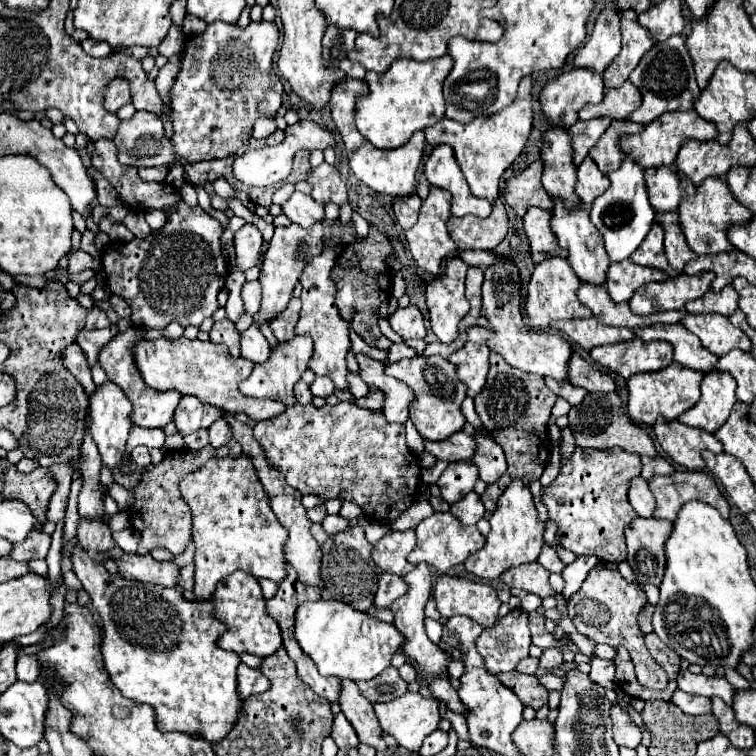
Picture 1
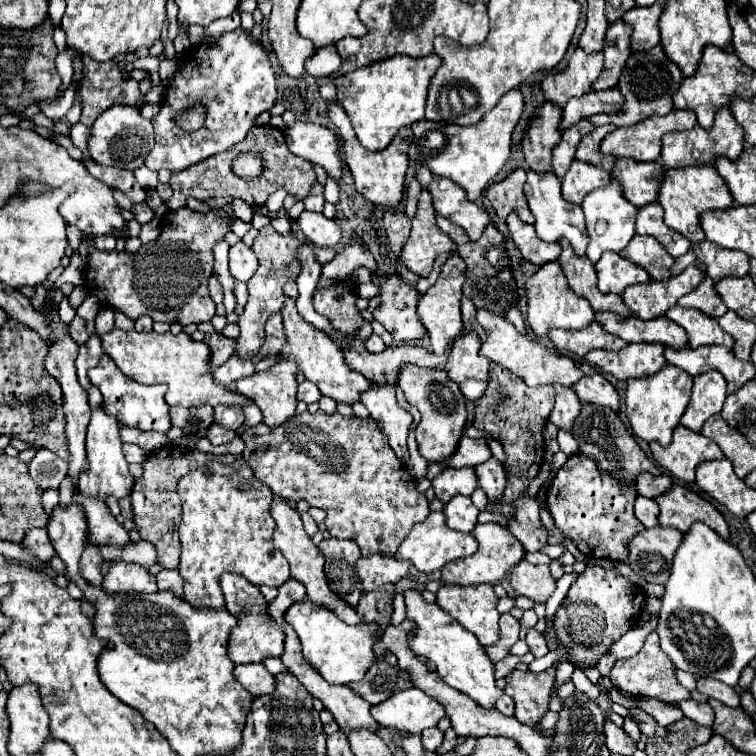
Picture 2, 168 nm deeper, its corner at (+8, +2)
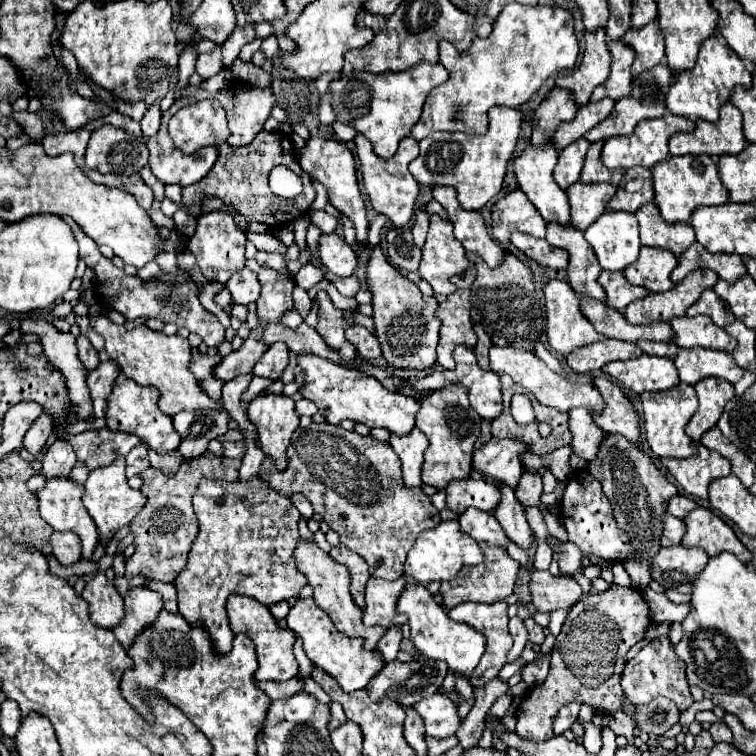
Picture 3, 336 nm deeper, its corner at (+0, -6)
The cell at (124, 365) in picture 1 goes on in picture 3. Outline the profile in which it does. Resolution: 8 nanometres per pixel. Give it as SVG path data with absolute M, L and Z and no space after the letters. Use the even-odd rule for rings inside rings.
M123 373L117 377L111 397L109 397L109 407L107 407L107 427L111 431L125 431L125 433L133 433L137 435L143 443L149 445L149 449L157 451L157 453L169 453L175 451L181 443L179 433L173 427L173 421L169 415L161 413L157 407L157 397L159 391L155 387L143 387L137 385L135 381L131 381L129 377L125 377Z

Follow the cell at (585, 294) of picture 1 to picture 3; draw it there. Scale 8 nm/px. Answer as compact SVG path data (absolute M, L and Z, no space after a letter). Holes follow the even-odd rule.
M557 221L547 223L547 243L553 247L561 247L569 253L569 285L577 295L589 295L603 301L603 287L597 283L597 277L601 275L601 265L583 237L581 231L573 227L559 225Z

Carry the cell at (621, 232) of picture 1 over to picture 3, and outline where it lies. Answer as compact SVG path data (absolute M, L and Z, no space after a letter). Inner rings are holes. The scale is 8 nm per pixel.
M603 213L595 223L589 225L585 239L591 243L605 271L623 271L639 257L641 241L635 213Z

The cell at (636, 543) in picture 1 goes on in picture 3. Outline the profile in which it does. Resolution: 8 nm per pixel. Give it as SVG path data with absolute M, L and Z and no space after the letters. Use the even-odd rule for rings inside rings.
M683 545L677 547L663 547L657 557L653 559L651 565L651 573L653 579L659 581L665 587L675 587L677 583L677 591L689 595L693 589L693 581L697 579L697 575L703 571L703 567L707 565L709 557L707 553L703 553L703 549L687 549ZM671 573L683 573L687 577L679 577L679 579L665 579Z

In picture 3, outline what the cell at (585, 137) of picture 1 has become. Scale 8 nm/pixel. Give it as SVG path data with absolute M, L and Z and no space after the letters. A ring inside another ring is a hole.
M579 139L567 145L559 153L559 161L555 165L555 181L561 189L567 189L569 185L579 181L579 173L583 169L587 149L589 149L589 143L585 139Z

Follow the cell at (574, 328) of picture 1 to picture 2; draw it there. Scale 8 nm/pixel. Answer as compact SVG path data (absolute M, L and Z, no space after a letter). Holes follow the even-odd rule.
M593 321L585 329L551 329L547 337L561 353L579 355L579 357L583 357L591 349L619 351L627 345L627 341L623 341L621 337L607 333L597 321Z

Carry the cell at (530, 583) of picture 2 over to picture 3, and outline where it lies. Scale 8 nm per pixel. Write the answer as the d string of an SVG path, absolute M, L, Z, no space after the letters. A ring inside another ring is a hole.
M533 571L529 589L533 605L541 613L573 607L585 595L573 577L557 577L549 571Z

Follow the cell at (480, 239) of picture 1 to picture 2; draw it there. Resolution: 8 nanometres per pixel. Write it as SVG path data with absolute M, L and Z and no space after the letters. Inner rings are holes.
M441 215L437 217L437 225L439 225L439 229L441 229L445 235L449 235L449 237L453 239L453 243L457 245L457 253L461 255L461 259L463 259L465 265L467 265L467 281L465 281L465 285L463 285L463 295L469 297L469 299L475 303L477 309L489 309L489 311L495 311L495 313L499 313L499 315L505 315L505 311L509 309L509 305L515 305L515 303L517 303L519 295L517 295L517 285L515 285L515 281L511 279L511 273L509 273L507 269L503 269L505 277L493 279L497 273L501 273L501 269L491 267L489 261L485 259L485 251L487 251L491 245L499 245L499 243L505 241L503 235L497 231L497 227L495 227L493 223L489 223L489 225L485 227L481 239L479 239L479 241L471 241L471 239L467 237L467 233L463 233L463 229L459 229L459 225L449 223L449 221L447 221L445 217L441 217Z

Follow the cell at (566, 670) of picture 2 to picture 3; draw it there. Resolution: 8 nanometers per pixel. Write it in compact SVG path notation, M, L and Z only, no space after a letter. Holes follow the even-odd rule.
M571 703L571 705L565 705L563 709L559 709L557 719L555 719L555 723L553 723L553 731L555 731L555 733L563 733L565 729L569 729L569 727L575 723L575 719L577 719L579 707L581 707L581 705Z

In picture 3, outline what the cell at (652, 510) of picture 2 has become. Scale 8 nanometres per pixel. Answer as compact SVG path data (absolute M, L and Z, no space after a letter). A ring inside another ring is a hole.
M671 513L667 517L663 517L663 537L661 537L661 545L663 547L673 547L673 545L681 545L681 539L687 531L685 523L677 517L673 517Z

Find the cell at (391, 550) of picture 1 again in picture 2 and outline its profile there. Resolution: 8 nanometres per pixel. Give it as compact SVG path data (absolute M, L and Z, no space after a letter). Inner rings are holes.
M369 555L367 559L357 561L357 573L363 581L365 591L373 591L383 583L397 583L401 577L407 575L411 563L409 561L397 561L391 555Z

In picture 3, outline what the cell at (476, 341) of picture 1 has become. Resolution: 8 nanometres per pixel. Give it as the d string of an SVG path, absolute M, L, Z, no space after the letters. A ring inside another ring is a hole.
M457 347L455 349L455 361L457 361L457 367L453 371L439 371L439 373L431 373L423 379L413 381L413 387L415 389L443 389L447 387L451 381L453 383L461 383L467 391L469 391L469 403L471 407L487 421L493 421L501 415L503 411L503 403L501 403L501 383L499 383L499 375L493 373L493 371L483 371L479 365L477 365L477 359L475 359L475 353L467 347Z

